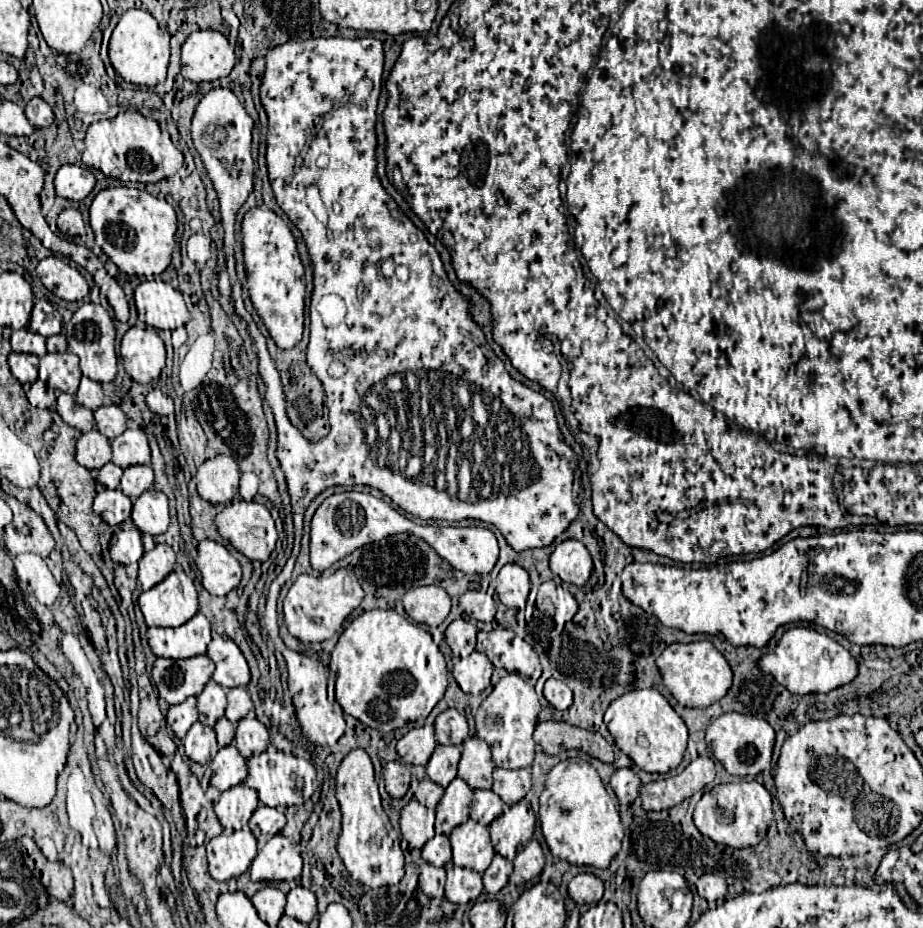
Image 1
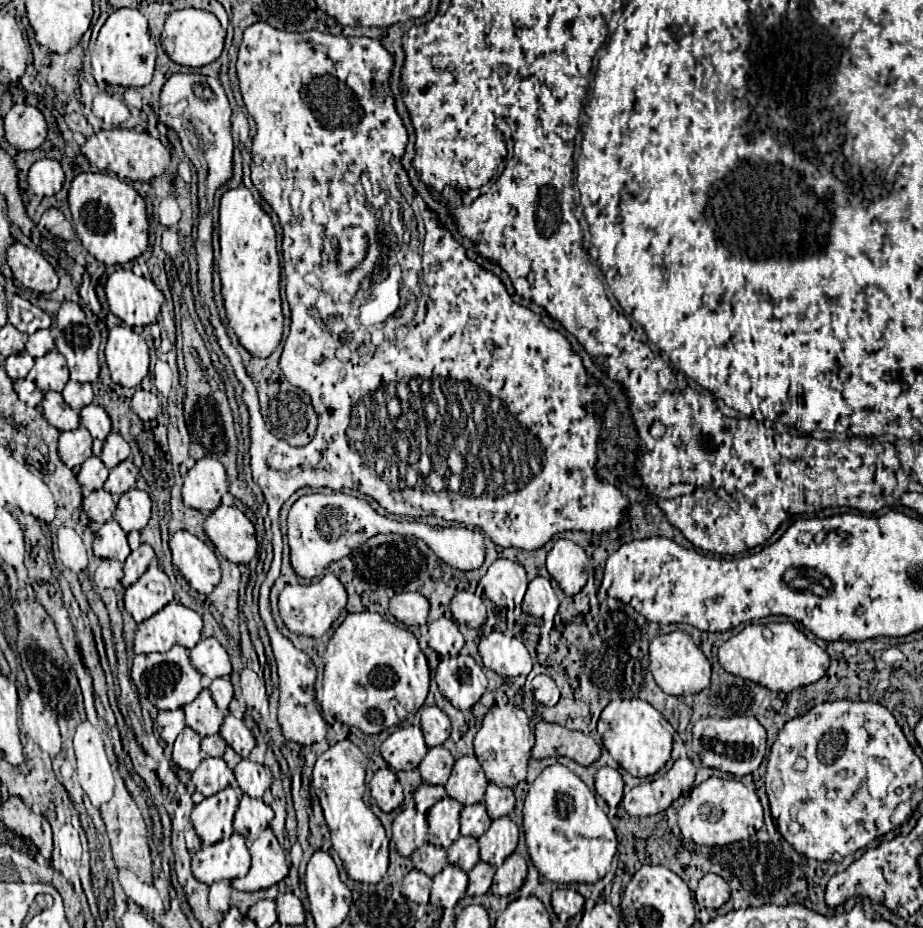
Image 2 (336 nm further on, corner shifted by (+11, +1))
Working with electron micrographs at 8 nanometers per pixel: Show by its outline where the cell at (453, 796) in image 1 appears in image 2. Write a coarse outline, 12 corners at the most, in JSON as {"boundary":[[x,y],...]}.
{"boundary":[[444,796],[428,812],[428,842],[460,838],[462,804]]}

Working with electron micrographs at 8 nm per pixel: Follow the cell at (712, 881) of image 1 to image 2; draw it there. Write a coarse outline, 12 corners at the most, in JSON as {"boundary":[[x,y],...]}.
{"boundary":[[706,874],[696,888],[696,902],[720,908],[730,888],[718,874]]}

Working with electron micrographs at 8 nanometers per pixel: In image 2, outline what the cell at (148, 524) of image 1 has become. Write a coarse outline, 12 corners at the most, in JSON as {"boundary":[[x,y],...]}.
{"boundary":[[132,488],[120,496],[114,520],[124,532],[150,520],[148,492]]}

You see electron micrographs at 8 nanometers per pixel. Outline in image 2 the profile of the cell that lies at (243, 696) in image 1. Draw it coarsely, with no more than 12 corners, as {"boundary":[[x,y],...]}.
{"boundary":[[216,678],[210,692],[220,712],[234,698],[232,682]]}

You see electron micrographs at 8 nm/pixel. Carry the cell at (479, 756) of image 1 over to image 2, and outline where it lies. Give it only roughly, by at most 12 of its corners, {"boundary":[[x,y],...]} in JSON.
{"boundary":[[476,756],[456,760],[446,792],[482,802],[488,780]]}

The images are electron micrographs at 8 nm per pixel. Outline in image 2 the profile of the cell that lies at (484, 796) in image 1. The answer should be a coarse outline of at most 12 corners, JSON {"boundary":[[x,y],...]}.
{"boundary":[[464,806],[460,834],[480,838],[490,816],[486,806]]}

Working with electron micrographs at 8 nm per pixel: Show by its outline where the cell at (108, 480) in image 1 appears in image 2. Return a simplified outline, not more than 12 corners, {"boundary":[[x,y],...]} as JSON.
{"boundary":[[90,456],[80,472],[82,488],[98,490],[108,478],[100,458]]}

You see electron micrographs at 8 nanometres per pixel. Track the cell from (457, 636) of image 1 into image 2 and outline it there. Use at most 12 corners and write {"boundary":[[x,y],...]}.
{"boundary":[[454,620],[430,624],[428,646],[458,656],[464,636]]}

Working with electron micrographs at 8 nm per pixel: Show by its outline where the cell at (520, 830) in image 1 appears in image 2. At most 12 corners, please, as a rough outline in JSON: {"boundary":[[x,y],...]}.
{"boundary":[[512,818],[492,820],[478,838],[480,858],[500,866],[518,844]]}

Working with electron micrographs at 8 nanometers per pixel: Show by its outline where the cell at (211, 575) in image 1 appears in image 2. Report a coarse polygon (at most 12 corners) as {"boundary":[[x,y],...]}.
{"boundary":[[186,530],[170,536],[172,562],[210,594],[220,582],[214,550]]}

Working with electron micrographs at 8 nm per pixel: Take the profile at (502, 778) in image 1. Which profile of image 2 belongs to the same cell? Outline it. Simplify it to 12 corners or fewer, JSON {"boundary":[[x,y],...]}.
{"boundary":[[488,784],[484,804],[490,818],[514,810],[514,792],[508,786]]}

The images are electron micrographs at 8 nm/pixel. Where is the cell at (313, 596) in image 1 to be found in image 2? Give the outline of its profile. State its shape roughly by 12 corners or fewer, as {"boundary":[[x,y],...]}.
{"boundary":[[330,572],[278,598],[290,632],[324,636],[346,606]]}

